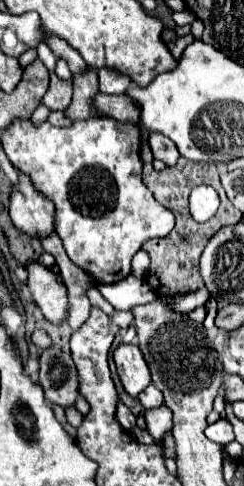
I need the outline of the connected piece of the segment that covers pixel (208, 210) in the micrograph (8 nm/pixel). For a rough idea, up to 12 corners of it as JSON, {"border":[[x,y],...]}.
{"border":[[209,186],[191,191],[189,211],[197,222],[215,216],[219,200]]}

